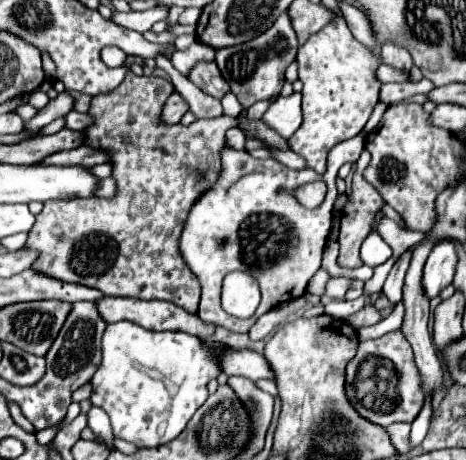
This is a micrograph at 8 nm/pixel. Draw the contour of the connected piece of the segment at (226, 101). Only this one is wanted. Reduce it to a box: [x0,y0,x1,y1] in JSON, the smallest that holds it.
[222,93,242,117]

